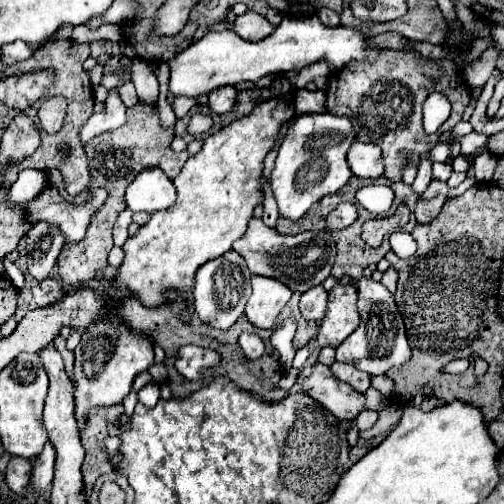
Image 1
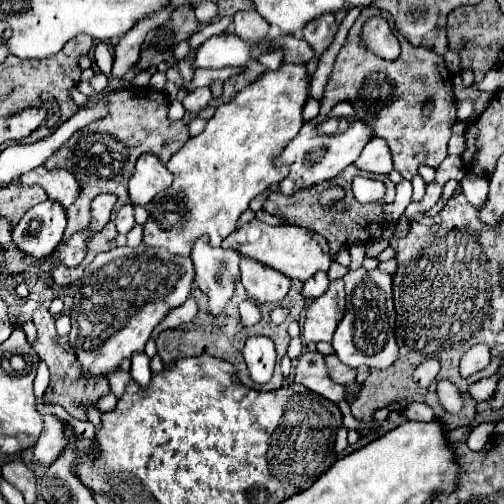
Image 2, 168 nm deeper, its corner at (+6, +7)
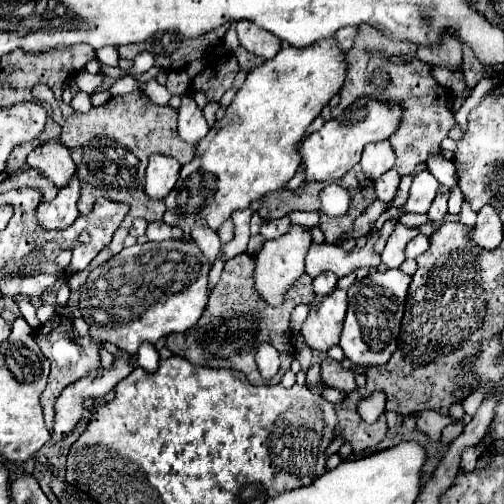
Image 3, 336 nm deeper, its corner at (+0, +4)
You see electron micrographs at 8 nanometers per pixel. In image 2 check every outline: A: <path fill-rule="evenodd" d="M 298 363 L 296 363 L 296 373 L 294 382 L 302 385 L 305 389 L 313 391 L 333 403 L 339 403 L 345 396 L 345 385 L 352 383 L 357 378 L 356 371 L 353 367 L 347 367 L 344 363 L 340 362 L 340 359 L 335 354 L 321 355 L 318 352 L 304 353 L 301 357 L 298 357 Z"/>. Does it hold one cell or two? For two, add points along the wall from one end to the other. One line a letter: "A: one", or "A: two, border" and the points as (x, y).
A: two, border (324, 356), (323, 361), (329, 378), (333, 382), (344, 385)

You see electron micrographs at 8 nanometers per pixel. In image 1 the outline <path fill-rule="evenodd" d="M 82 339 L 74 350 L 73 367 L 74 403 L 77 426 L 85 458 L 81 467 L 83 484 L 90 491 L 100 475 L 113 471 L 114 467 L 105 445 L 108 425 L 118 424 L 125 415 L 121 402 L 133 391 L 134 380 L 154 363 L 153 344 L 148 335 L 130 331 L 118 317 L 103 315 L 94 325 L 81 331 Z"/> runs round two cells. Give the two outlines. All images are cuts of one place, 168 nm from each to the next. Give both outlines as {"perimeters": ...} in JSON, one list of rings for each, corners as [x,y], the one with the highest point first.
{"perimeters":[[[[112,314],[103,315],[94,325],[81,331],[81,336],[73,352],[75,417],[80,433],[86,429],[88,411],[121,404],[133,391],[136,376],[155,364],[153,344],[148,335],[130,331]]],[[[123,404],[96,408],[87,413],[86,429],[81,432],[81,444],[85,451],[81,474],[85,489],[88,491],[92,490],[100,475],[114,469],[105,441],[109,435],[108,425],[118,424],[123,415],[125,415]]]]}

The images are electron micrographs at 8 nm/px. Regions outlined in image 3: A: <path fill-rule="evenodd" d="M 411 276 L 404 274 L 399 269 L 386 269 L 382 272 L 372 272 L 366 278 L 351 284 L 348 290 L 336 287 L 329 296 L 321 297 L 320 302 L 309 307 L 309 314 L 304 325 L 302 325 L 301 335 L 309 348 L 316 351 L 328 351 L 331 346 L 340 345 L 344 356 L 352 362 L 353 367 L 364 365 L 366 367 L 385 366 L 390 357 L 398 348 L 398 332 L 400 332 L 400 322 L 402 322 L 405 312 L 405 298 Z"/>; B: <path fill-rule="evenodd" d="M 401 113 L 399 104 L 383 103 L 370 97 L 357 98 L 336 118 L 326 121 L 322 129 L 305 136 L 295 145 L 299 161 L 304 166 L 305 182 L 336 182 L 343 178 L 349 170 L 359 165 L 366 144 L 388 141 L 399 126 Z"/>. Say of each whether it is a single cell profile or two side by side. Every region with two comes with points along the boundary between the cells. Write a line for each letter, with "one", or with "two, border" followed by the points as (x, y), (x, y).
A: two, border (347, 291), (347, 306), (338, 341), (339, 344)
B: one

